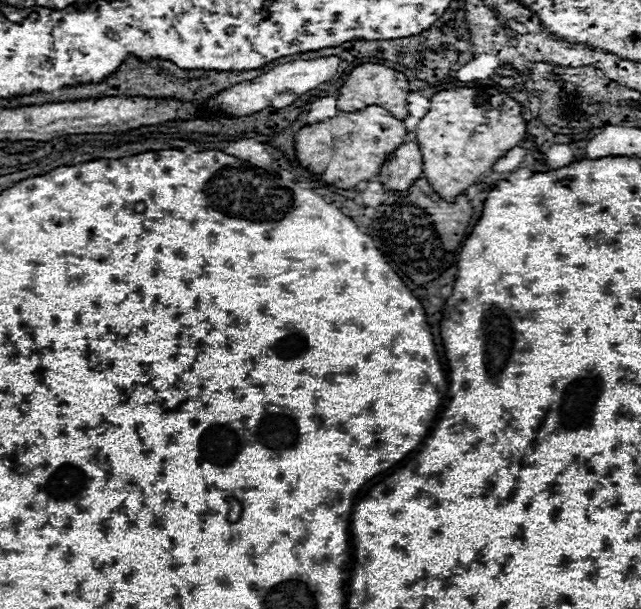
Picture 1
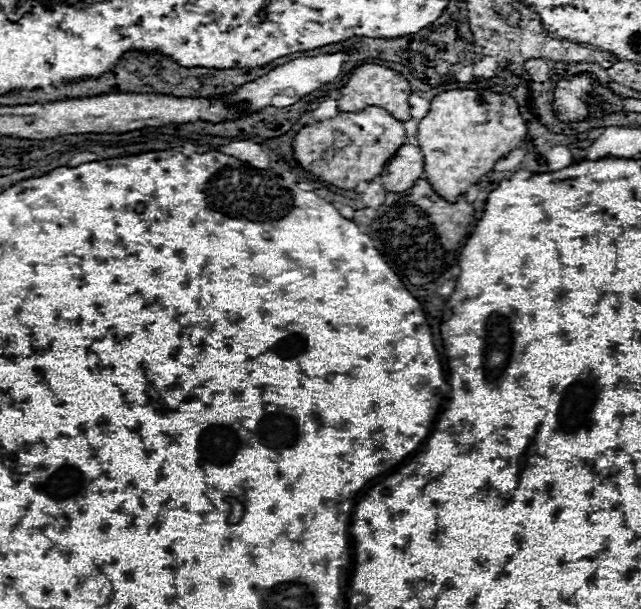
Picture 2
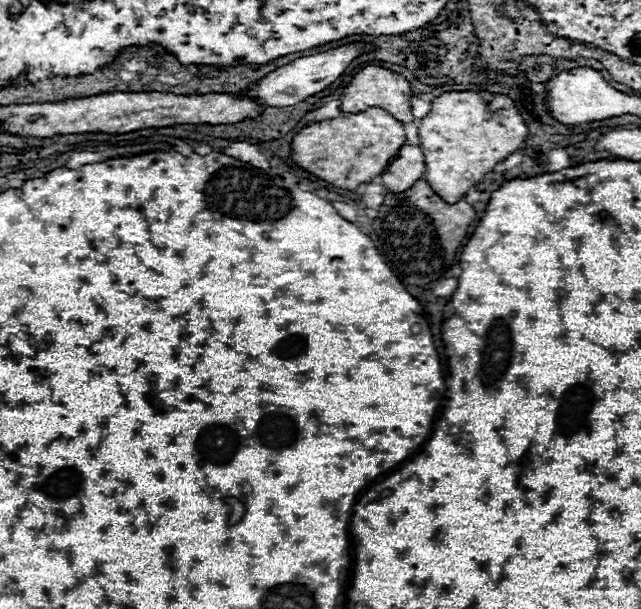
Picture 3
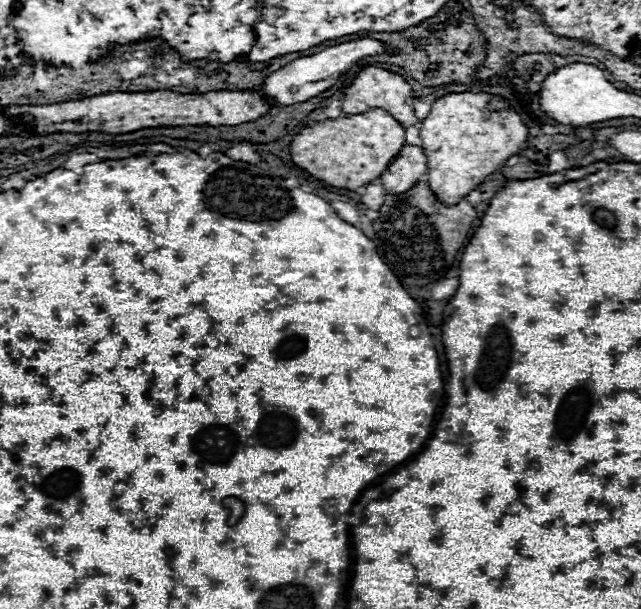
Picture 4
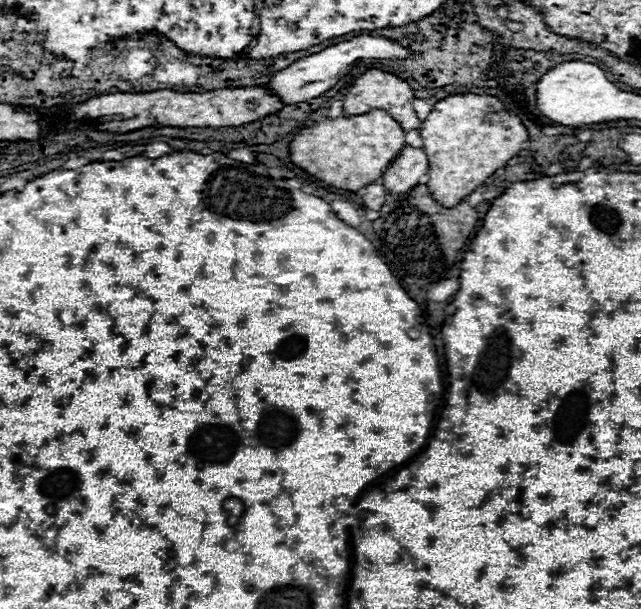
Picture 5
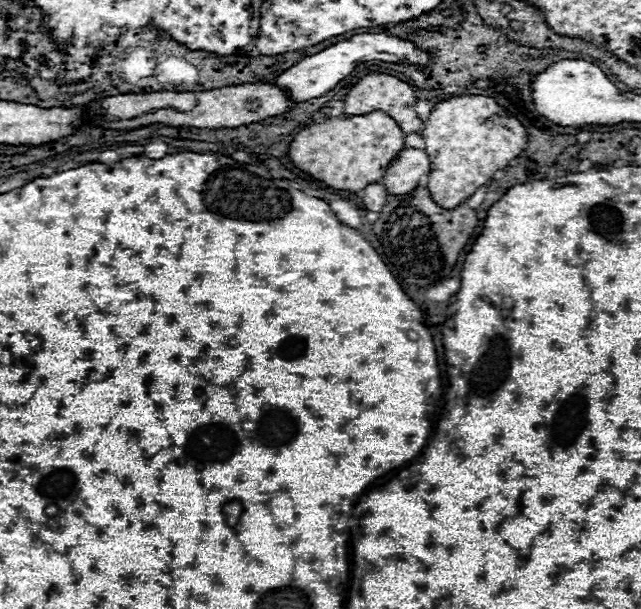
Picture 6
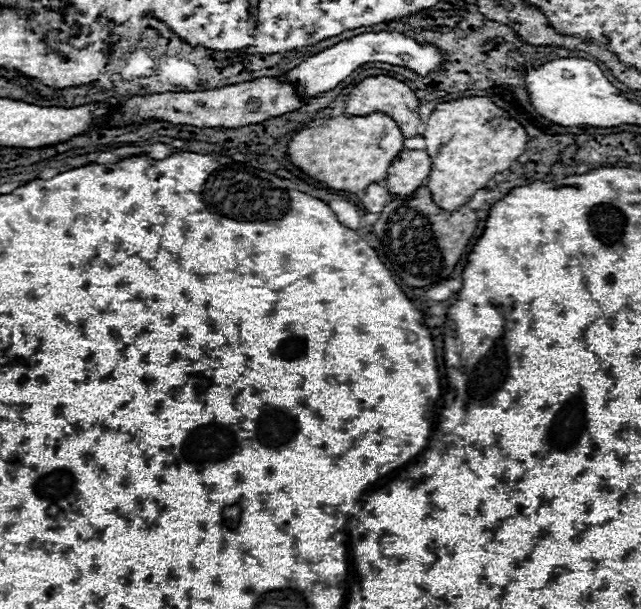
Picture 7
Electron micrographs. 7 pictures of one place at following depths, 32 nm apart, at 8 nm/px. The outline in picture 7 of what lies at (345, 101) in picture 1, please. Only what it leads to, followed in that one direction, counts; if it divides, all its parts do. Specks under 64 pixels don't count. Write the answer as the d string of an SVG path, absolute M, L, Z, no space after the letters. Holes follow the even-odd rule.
M368 76L360 84L356 84L352 88L352 92L346 96L346 114L366 116L372 112L384 112L398 122L398 126L406 138L420 134L420 130L424 126L418 112L416 112L416 106L418 106L418 98L416 98L414 90L392 76Z

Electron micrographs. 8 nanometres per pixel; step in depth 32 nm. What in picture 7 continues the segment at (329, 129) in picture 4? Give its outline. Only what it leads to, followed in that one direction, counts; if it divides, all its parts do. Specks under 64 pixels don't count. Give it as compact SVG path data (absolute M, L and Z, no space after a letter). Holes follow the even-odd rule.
M374 112L368 116L336 116L320 126L300 130L288 144L288 158L296 168L332 190L360 192L368 184L386 178L390 162L402 148L404 134L398 124L382 112Z

